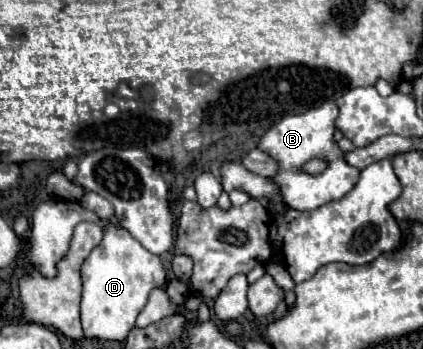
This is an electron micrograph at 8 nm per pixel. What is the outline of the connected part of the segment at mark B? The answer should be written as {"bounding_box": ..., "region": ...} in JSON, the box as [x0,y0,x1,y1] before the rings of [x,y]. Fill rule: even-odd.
{"bounding_box":[259,102,359,210],"region":[[[323,102],[321,106],[309,108],[303,114],[289,114],[281,118],[259,138],[259,148],[265,154],[271,154],[271,158],[275,158],[279,164],[279,170],[271,180],[279,188],[279,196],[285,202],[285,206],[293,210],[315,210],[331,200],[343,198],[359,180],[359,170],[347,164],[345,152],[333,138],[337,116],[339,116],[337,104]],[[313,158],[319,158],[327,164],[327,168],[321,174],[303,172],[303,164],[307,164]]]}

